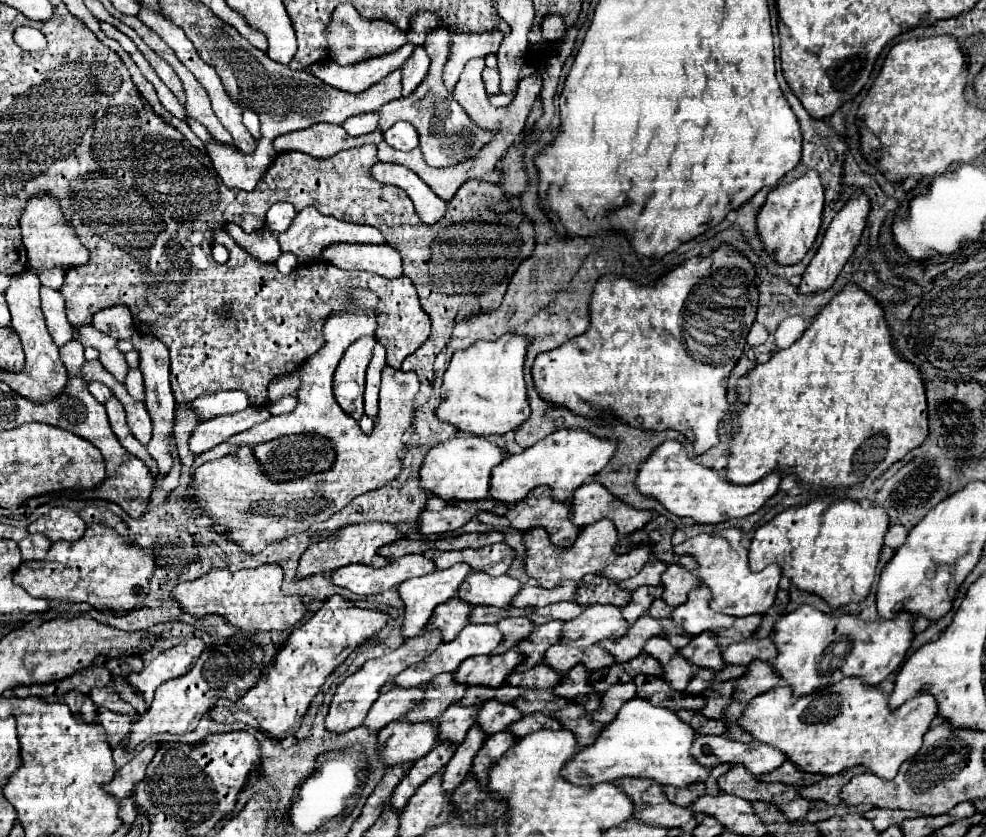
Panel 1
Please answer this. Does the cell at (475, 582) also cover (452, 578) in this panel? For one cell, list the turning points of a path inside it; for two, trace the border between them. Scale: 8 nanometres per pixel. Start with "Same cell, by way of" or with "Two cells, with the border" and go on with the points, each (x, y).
Two cells, with the border (457, 595), (457, 592), (459, 591), (459, 586), (461, 586), (461, 584), (465, 581), (465, 578), (467, 578), (467, 576), (472, 571)

